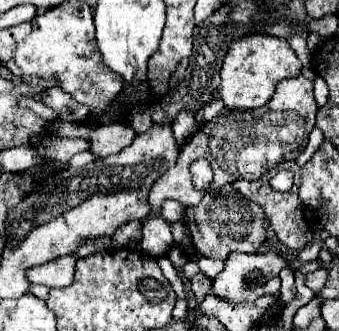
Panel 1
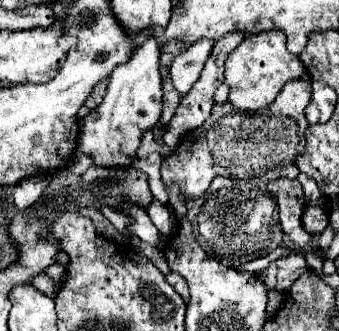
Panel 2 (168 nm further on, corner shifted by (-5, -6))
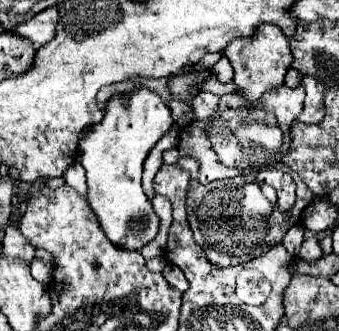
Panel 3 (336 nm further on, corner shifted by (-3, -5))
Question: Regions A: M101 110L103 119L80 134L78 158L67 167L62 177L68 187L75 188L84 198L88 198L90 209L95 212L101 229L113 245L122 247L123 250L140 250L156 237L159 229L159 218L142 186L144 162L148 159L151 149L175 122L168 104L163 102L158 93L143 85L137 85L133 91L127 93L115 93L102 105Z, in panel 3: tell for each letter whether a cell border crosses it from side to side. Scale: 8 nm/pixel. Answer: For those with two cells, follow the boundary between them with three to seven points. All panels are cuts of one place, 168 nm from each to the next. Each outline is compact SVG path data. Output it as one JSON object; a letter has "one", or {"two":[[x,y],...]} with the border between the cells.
{"A":{"two":[[77,159],[85,172],[88,197]]}}

